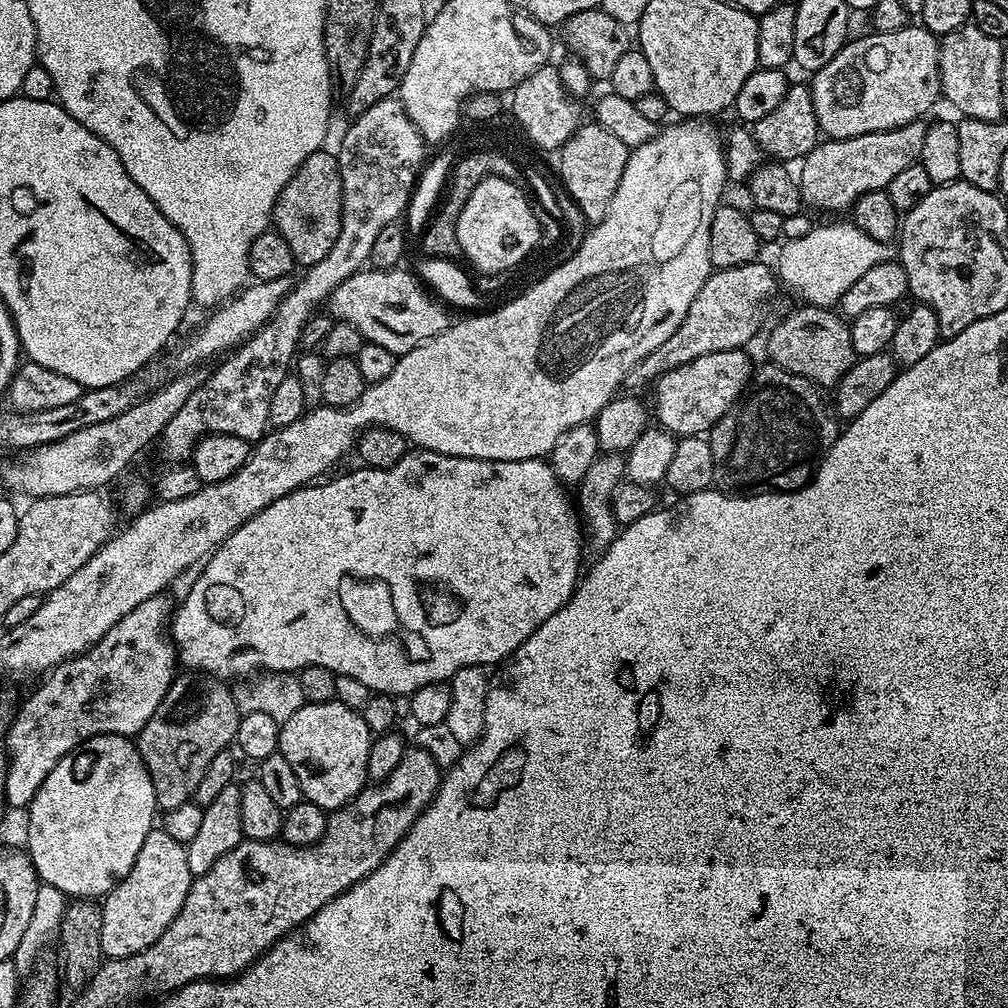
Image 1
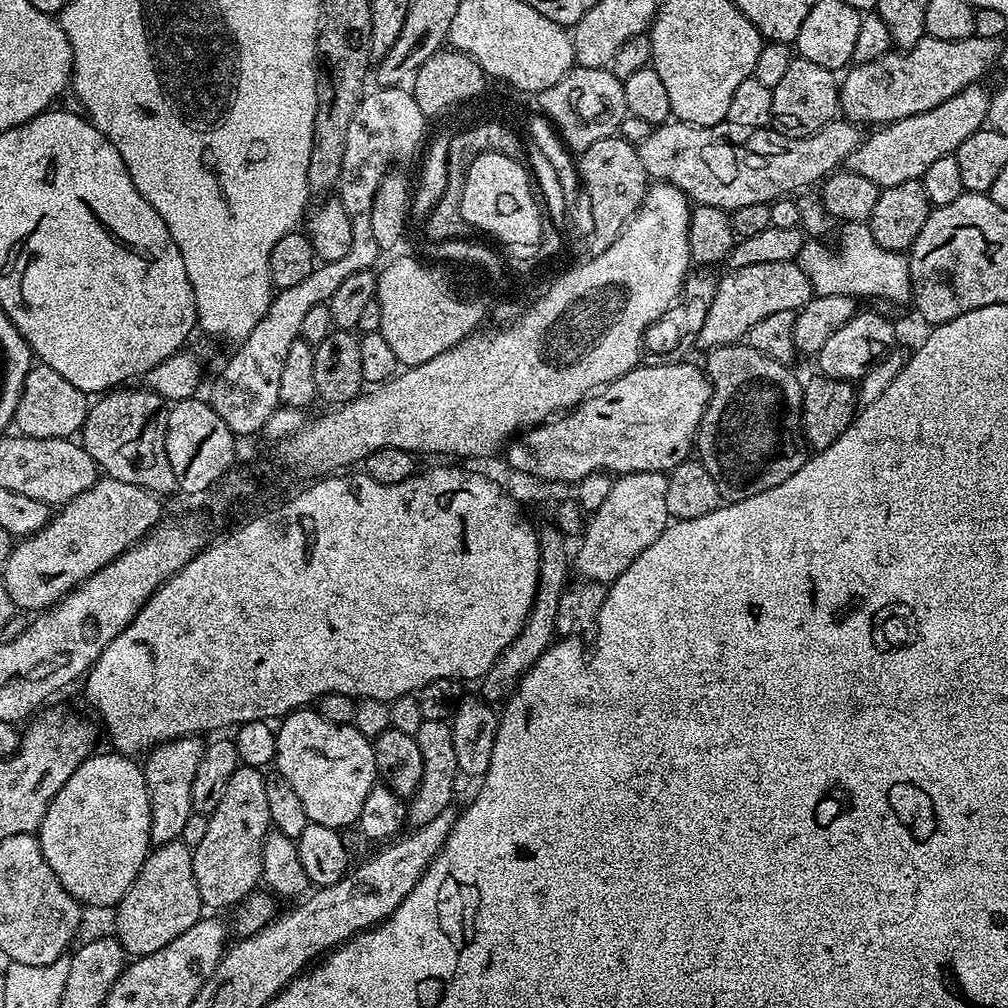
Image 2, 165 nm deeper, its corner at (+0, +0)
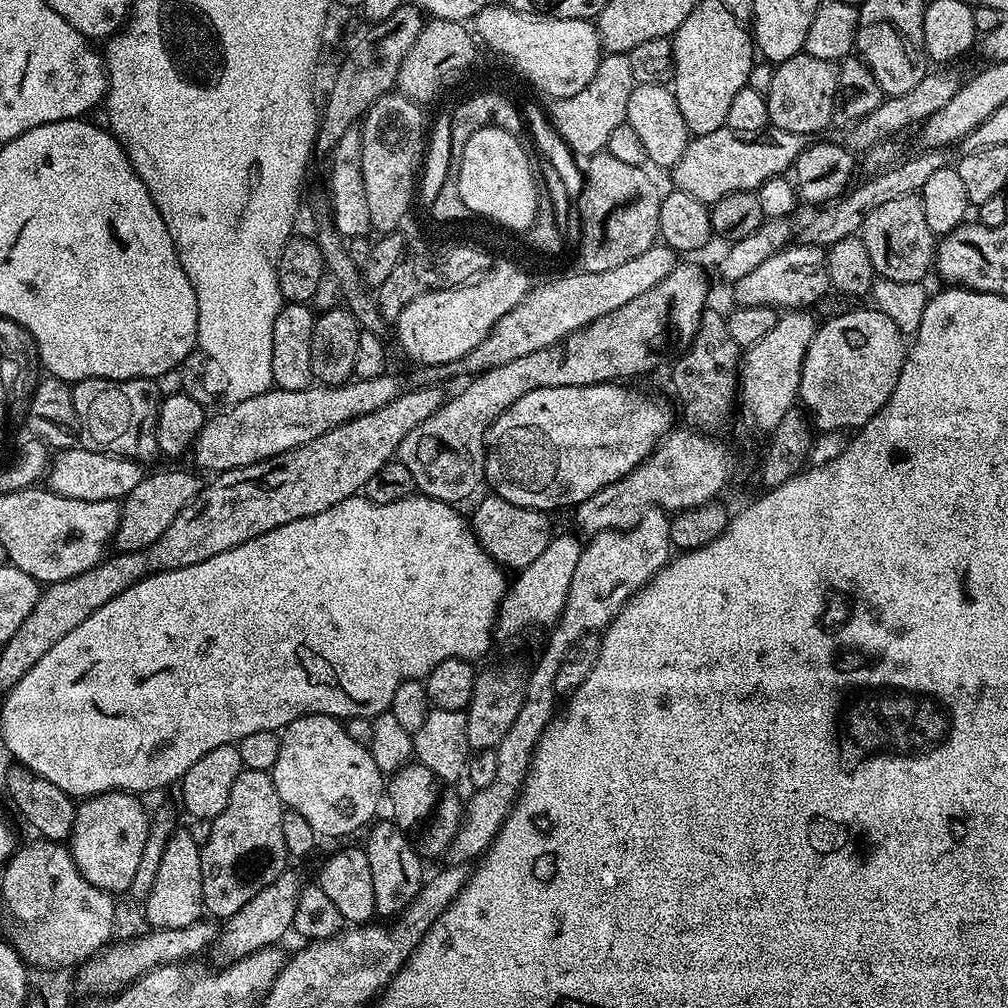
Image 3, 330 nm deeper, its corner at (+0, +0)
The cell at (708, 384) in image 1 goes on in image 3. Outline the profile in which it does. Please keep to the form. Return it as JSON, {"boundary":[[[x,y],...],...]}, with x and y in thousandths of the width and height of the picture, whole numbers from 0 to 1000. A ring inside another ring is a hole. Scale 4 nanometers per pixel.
{"boundary":[[[615,379],[550,383],[518,391],[518,395],[514,395],[514,399],[501,407],[484,426],[480,453],[483,483],[488,483],[485,485],[491,491],[510,502],[548,510],[551,504],[570,505],[593,486],[628,468],[642,452],[647,451],[652,440],[668,428],[669,420],[667,405],[661,398],[619,383]]]}

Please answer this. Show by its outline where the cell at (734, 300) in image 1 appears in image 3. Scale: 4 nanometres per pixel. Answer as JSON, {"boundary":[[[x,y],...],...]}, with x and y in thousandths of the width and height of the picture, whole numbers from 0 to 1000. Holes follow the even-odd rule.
{"boundary":[[[796,241],[778,246],[775,250],[769,250],[764,256],[760,256],[760,260],[756,260],[756,264],[744,268],[744,272],[740,272],[740,276],[729,279],[728,286],[730,286],[729,301],[739,306],[766,304],[771,308],[794,308],[799,304],[806,304],[802,302],[812,301],[820,290],[823,290],[818,247],[808,242]]]}

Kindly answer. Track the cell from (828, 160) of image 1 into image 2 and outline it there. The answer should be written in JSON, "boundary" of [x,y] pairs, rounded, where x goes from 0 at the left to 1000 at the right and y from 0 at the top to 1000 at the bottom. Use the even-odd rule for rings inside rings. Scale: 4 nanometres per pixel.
{"boundary":[[[966,82],[946,93],[946,97],[938,97],[938,101],[927,105],[927,109],[888,119],[872,129],[862,130],[865,132],[862,135],[860,132],[852,145],[842,153],[840,170],[855,173],[855,177],[863,177],[863,181],[867,181],[873,188],[891,185],[891,181],[913,179],[926,161],[947,153],[950,145],[954,145],[962,133],[977,126],[982,91],[972,86],[976,85]]]}

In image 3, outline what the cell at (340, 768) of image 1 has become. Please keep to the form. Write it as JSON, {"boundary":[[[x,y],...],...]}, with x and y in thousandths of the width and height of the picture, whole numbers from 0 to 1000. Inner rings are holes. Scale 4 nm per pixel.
{"boundary":[[[298,710],[291,718],[287,718],[285,722],[281,723],[278,743],[276,744],[276,756],[272,756],[268,769],[272,776],[272,784],[276,784],[276,792],[282,797],[283,803],[293,804],[296,808],[300,808],[300,812],[304,812],[304,815],[308,815],[308,819],[312,819],[313,828],[317,831],[321,831],[321,829],[345,829],[348,825],[355,824],[357,820],[360,822],[362,819],[368,818],[371,813],[369,809],[376,804],[377,794],[379,798],[379,791],[383,786],[382,767],[375,764],[368,745],[362,739],[351,736],[351,732],[347,732],[347,728],[343,728],[341,718],[331,710]]]}

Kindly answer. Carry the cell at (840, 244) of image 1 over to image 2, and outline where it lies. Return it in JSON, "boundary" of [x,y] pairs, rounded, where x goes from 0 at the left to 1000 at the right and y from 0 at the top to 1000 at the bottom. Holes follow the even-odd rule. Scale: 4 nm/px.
{"boundary":[[[845,220],[838,226],[841,227],[834,232],[833,243],[829,247],[820,246],[817,240],[806,236],[799,241],[798,246],[794,249],[792,261],[802,279],[805,280],[807,291],[811,294],[839,292],[846,296],[870,294],[873,298],[886,298],[889,302],[900,303],[905,297],[905,281],[903,280],[900,257],[894,251],[884,250],[875,244],[871,244],[871,240],[867,240],[867,232],[861,227],[860,221]]]}

